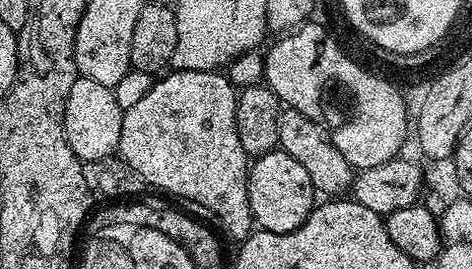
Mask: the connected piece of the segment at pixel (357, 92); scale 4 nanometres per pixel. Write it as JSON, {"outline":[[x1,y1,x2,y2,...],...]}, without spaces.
{"outline":[[308,20,302,26,284,33,268,50,263,60,265,85,279,97,280,103,286,104,309,120,322,124,329,131,331,143,349,160,356,171,385,164,396,157,403,146,403,137,407,134,407,106,403,103,403,94,387,78,374,74,362,61,350,58,335,43,335,38,315,20]]}

